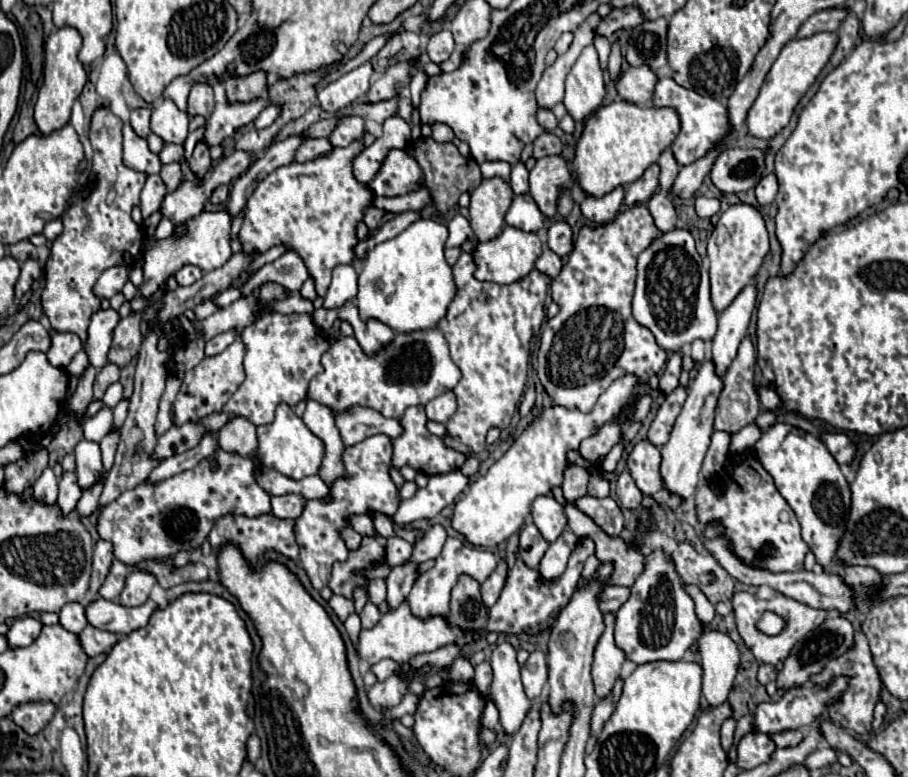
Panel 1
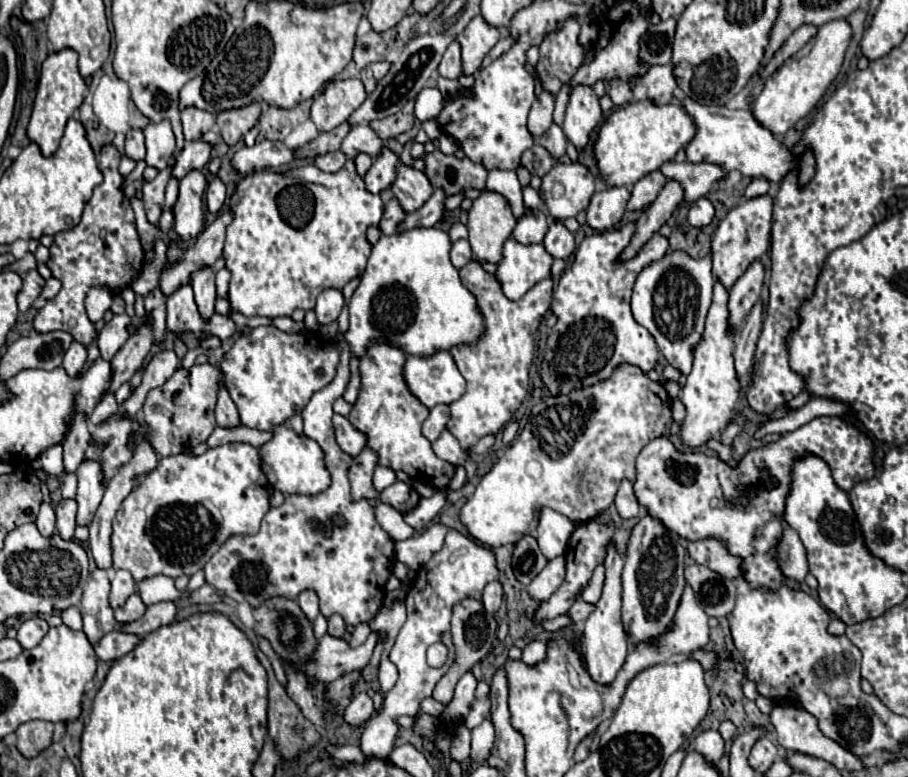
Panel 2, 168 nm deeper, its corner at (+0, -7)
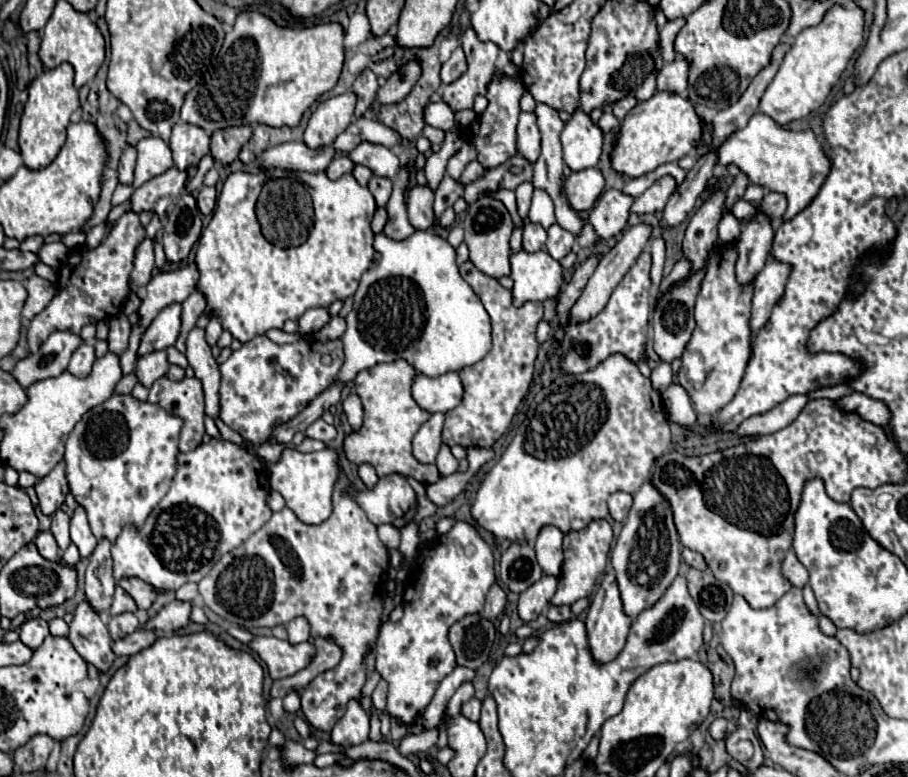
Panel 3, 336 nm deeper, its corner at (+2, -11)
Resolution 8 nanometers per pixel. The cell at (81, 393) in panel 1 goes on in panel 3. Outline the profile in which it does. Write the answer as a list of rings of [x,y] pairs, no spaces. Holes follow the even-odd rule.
[[[59,463],[47,477],[43,477],[35,485],[35,491],[37,491],[39,507],[41,507],[43,515],[51,517],[65,503],[65,497],[69,493],[67,479],[65,479],[65,465]]]

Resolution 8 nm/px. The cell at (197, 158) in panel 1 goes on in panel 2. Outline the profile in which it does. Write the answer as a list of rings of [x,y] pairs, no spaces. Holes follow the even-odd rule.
[[[189,171],[179,185],[179,199],[173,207],[175,231],[179,239],[193,239],[203,229],[203,193],[207,189],[205,173]]]

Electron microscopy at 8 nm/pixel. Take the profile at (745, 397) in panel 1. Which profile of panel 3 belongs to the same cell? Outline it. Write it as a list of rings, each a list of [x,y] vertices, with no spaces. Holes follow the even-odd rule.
[[[769,259],[765,267],[755,277],[755,295],[753,295],[753,313],[751,313],[751,329],[753,335],[767,323],[771,315],[771,307],[781,299],[785,283],[789,279],[791,267],[787,263],[781,263],[777,259]]]

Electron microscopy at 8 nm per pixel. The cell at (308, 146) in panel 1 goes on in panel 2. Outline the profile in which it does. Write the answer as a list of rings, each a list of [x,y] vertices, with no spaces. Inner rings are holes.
[[[333,151],[333,153],[327,153],[327,155],[319,155],[319,157],[313,161],[313,165],[315,165],[317,169],[321,169],[321,171],[333,173],[333,171],[339,171],[339,169],[345,165],[345,161],[347,161],[347,157],[345,157],[341,151]]]

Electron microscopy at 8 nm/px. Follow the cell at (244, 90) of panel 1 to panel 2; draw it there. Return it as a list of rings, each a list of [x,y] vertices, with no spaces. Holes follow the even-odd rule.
[[[253,101],[247,107],[237,107],[217,113],[217,125],[221,127],[223,141],[235,145],[257,123],[259,115],[261,115],[261,105],[257,101]]]

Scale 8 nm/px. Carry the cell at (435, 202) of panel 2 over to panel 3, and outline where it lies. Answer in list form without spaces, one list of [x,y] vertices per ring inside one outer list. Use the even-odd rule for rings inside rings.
[[[445,175],[445,179],[441,181],[441,185],[435,191],[435,217],[439,219],[441,213],[447,207],[451,207],[461,195],[463,195],[463,183]]]

